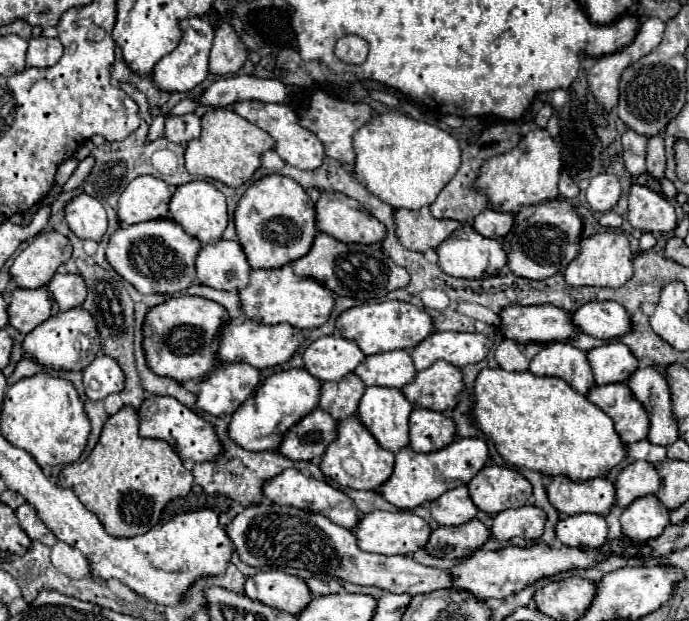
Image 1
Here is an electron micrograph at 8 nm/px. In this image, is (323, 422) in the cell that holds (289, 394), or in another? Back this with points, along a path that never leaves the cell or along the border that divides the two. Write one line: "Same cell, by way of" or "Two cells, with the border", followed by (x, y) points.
Two cells, with the border (279, 451), (286, 432), (319, 407)

